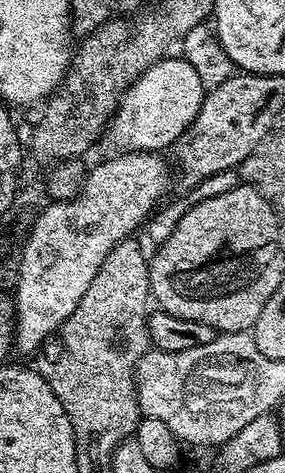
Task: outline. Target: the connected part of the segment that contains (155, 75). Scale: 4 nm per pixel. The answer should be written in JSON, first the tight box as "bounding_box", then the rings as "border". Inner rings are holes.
{"bounding_box":[110,57,205,153],"border":[[[165,57],[165,58],[162,58],[162,59],[158,60],[158,62],[155,63],[155,64],[153,64],[152,67],[146,69],[146,71],[145,71],[144,73],[142,73],[141,76],[138,76],[138,78],[136,79],[136,82],[133,83],[132,86],[131,86],[130,88],[128,88],[128,90],[127,90],[126,92],[124,92],[124,95],[123,95],[123,96],[121,96],[120,101],[119,101],[119,107],[116,108],[115,114],[112,115],[111,119],[110,119],[110,130],[112,129],[112,139],[113,139],[114,142],[117,143],[118,146],[120,146],[120,147],[117,147],[117,148],[119,148],[119,150],[120,150],[121,152],[124,152],[124,153],[127,153],[127,152],[129,152],[129,151],[155,151],[155,152],[157,152],[157,153],[163,152],[163,151],[165,150],[163,147],[171,148],[171,147],[173,146],[173,143],[174,143],[174,135],[171,135],[171,133],[168,132],[168,130],[170,130],[171,127],[174,126],[175,123],[176,123],[176,128],[175,128],[175,130],[176,130],[177,132],[182,132],[182,131],[186,130],[187,127],[189,127],[189,126],[191,125],[191,123],[194,121],[194,117],[195,117],[196,114],[198,113],[198,110],[196,110],[196,107],[197,107],[197,105],[200,105],[200,106],[201,106],[201,105],[202,105],[202,101],[203,101],[203,99],[204,99],[204,94],[205,94],[204,86],[202,85],[202,81],[198,81],[198,73],[194,73],[193,71],[188,71],[188,72],[187,72],[187,75],[186,75],[186,67],[185,67],[185,64],[184,64],[183,62],[181,62],[181,60],[180,60],[179,58],[176,58],[176,59],[172,59],[172,57]],[[184,75],[188,78],[188,88],[186,88],[185,91],[181,93],[181,95],[180,95],[180,100],[178,100],[177,103],[176,103],[176,99],[175,99],[175,97],[172,96],[172,95],[178,94],[179,91],[183,89],[183,87],[184,87]]]}

